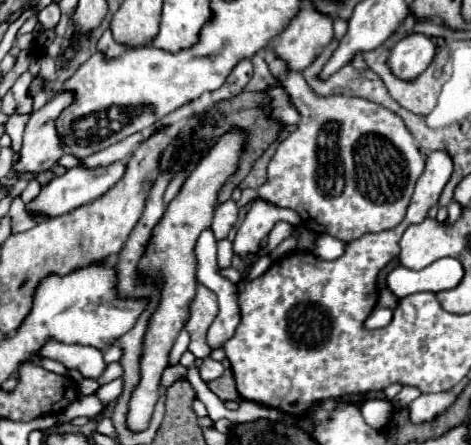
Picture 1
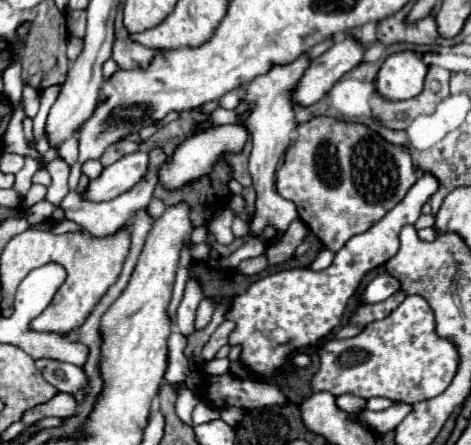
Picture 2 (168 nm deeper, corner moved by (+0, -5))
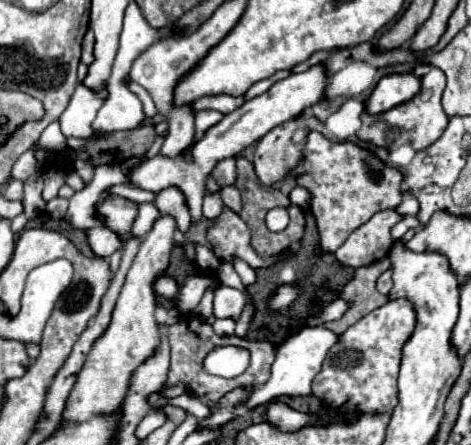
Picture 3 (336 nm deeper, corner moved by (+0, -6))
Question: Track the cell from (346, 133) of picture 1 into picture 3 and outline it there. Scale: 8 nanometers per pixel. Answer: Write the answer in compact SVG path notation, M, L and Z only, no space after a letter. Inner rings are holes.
M319 131L307 135L305 163L309 171L297 175L297 187L311 193L311 213L321 235L321 249L335 253L345 239L363 223L367 223L375 213L385 209L395 209L403 201L403 173L395 167L383 163L373 151L359 147L353 141L329 141Z

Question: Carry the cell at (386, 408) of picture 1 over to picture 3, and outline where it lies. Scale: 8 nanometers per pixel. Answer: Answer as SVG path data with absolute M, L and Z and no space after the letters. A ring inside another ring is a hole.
M303 327L299 333L291 335L287 341L283 341L277 349L277 357L275 357L275 363L271 367L271 377L269 381L255 389L243 403L241 407L243 409L255 409L259 405L267 405L271 401L275 401L277 397L295 397L295 395L301 395L301 397L309 397L313 395L311 393L311 387L309 387L309 371L315 371L315 369L321 369L323 365L323 359L327 355L327 351L335 345L337 341L337 335L325 327Z

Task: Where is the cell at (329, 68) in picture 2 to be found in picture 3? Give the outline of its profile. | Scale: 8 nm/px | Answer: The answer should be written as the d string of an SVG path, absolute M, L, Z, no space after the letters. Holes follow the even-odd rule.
M323 63L313 65L303 73L291 73L287 79L277 81L263 95L259 95L259 97L243 103L239 109L223 115L223 119L219 123L209 127L197 143L189 145L177 157L155 155L155 157L145 159L145 161L137 163L135 167L131 167L131 171L127 173L129 185L147 189L153 193L159 193L169 187L177 187L187 197L189 209L193 209L193 214L190 214L191 222L197 223L201 219L201 205L203 205L203 197L205 197L207 179L209 179L211 171L215 169L215 165L227 157L241 155L243 149L251 147L255 141L259 141L263 135L267 135L273 127L301 115L303 109L313 107L319 99L323 99L327 85L329 85L329 75L327 75L327 67Z

